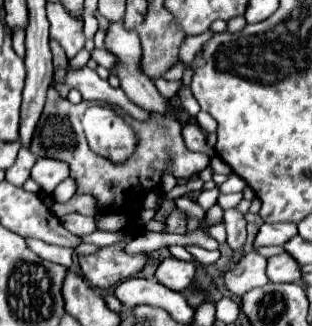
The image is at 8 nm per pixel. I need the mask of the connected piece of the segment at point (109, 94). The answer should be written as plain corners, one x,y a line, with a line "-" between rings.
87,66
81,68
81,70
71,70
69,68
65,86
57,86
57,84
53,84
53,86
63,96
67,96
67,92
71,88
77,88
81,92
83,100
99,100
99,102
105,102
105,104
115,104
115,106
123,108
131,118
135,118
139,122
147,122
151,118
151,114
147,110
141,110
137,104
133,104
121,88
111,88
107,80
101,80
97,76
97,72
87,68

